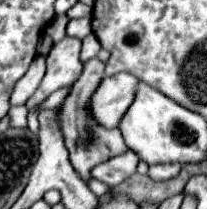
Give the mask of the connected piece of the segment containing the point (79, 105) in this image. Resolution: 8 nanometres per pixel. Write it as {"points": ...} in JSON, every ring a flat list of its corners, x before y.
{"points":[[98,58,86,60,80,78,74,82,74,86,70,88,66,100,64,100,62,106,58,108,58,116,60,116,60,118,58,118,58,120,60,120,58,124,60,124,60,128,62,128,64,144,66,144,68,152,70,152,70,162,72,162,74,170,76,170,84,180,90,178,90,170,92,170,96,164,100,164,100,162,104,162,104,160,108,160,108,158,114,158,114,156,126,152,126,144,124,144,124,140,122,140,122,136,120,136,120,130,118,130,118,128,116,128,116,130,106,130,106,128,98,126,98,124,90,118,90,114,88,114,88,110,86,110,86,104,88,104,88,100,90,100,94,88,98,88,98,84,100,84,100,80,102,80,102,74,104,74,104,64,102,64]]}

